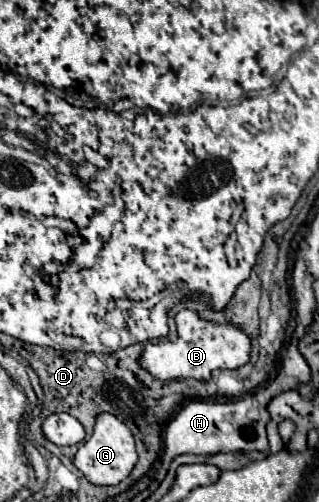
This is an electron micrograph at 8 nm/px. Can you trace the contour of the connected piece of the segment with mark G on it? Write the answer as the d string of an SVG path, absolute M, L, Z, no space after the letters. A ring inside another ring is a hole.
M109 412L97 414L91 438L83 446L79 446L79 450L75 454L75 466L85 474L85 478L89 482L101 484L101 486L111 486L111 484L119 484L121 480L125 480L129 476L129 472L133 470L135 462L137 462L135 442L133 442L133 434L127 428L127 424L123 424L117 416L113 416Z

